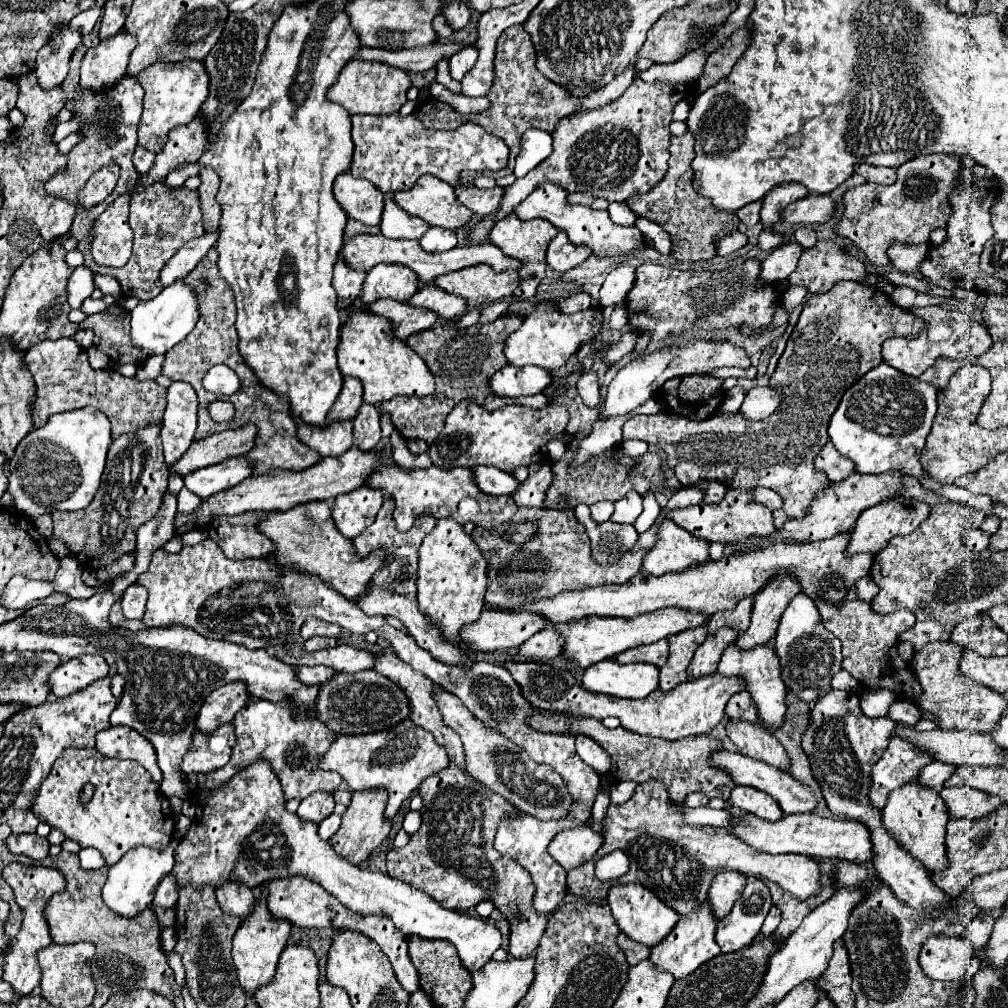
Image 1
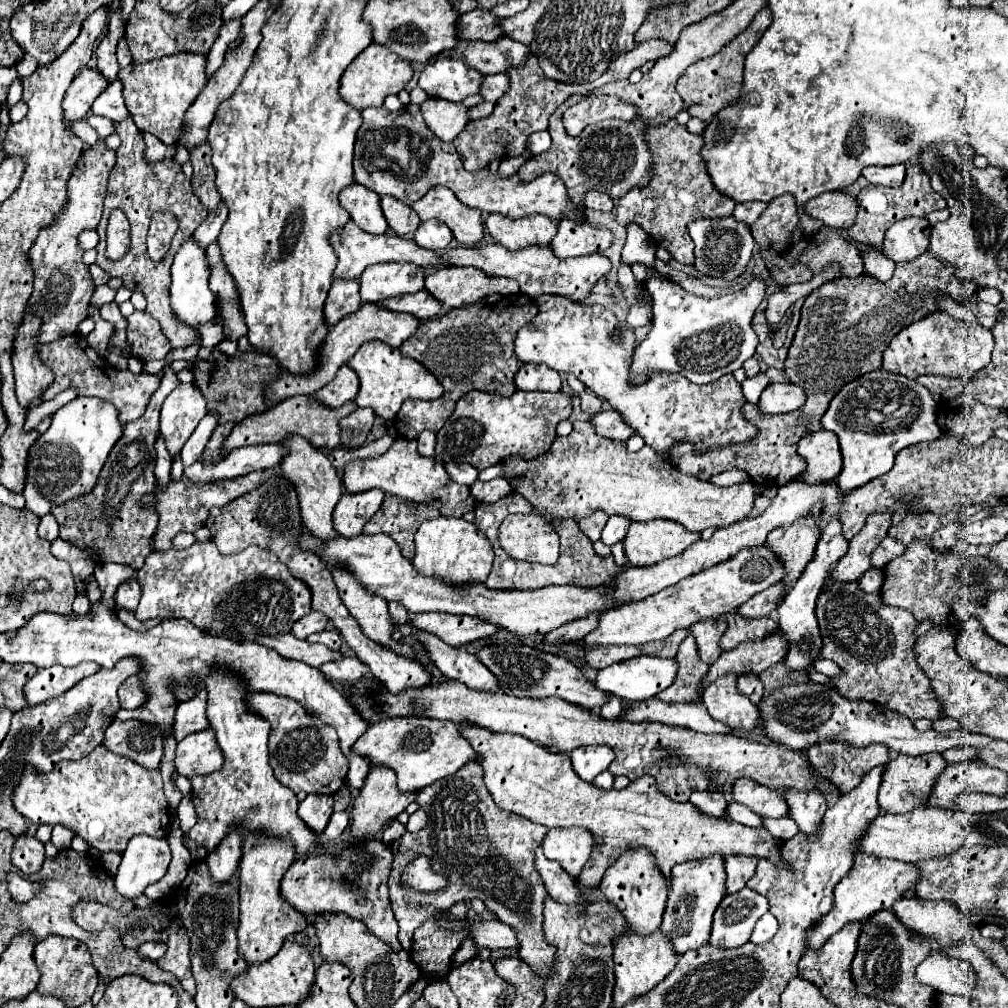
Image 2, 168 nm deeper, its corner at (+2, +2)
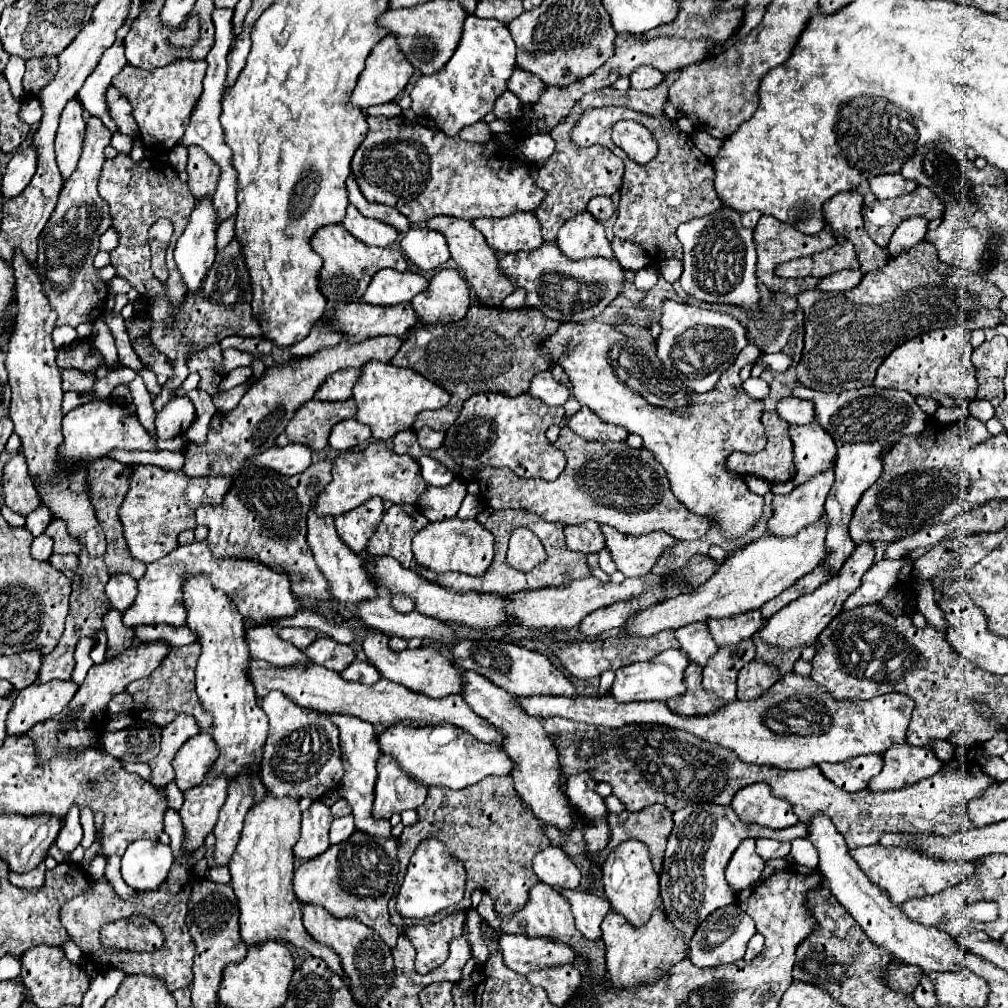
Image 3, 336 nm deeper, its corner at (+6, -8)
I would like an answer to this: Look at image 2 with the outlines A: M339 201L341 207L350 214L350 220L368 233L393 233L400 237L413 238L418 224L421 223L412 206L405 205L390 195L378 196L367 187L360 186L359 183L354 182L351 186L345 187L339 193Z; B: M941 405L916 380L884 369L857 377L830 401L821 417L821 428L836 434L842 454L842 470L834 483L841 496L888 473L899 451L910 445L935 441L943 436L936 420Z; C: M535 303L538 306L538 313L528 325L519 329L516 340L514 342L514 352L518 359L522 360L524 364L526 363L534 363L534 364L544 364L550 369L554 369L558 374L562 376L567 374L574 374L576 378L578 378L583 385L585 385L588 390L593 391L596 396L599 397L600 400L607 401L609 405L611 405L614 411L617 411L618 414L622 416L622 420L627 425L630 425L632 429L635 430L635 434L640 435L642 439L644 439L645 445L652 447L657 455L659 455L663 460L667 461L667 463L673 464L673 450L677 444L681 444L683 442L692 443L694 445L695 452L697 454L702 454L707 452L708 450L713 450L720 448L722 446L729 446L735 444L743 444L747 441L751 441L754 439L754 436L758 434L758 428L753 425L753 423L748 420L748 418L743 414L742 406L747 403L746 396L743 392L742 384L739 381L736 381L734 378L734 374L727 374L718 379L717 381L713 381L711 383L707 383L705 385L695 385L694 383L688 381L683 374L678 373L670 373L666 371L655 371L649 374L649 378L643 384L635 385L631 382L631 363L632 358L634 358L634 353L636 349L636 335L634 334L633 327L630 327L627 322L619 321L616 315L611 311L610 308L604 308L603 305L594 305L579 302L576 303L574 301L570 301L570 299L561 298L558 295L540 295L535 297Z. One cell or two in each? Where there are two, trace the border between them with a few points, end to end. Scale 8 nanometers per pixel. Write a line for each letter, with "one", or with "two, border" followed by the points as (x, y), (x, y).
A: two, border (379, 196), (380, 208), (390, 232)
B: one
C: one

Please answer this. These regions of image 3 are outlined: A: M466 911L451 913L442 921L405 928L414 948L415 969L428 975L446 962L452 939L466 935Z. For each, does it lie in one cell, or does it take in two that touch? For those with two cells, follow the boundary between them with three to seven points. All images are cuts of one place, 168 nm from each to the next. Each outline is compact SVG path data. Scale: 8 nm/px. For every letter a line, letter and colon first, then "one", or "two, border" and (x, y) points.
A: one

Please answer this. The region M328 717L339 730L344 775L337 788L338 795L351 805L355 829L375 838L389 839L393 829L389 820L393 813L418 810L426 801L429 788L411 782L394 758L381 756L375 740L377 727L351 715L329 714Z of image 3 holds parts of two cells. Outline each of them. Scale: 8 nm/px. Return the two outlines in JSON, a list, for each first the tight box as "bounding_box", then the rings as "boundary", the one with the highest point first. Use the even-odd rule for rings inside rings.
[{"bounding_box":[329,714,393,839],"boundary":[[[329,714],[329,719],[339,730],[339,745],[344,775],[337,792],[339,797],[346,799],[352,807],[355,829],[375,838],[389,839],[392,836],[393,825],[389,820],[375,820],[371,816],[374,801],[374,788],[377,778],[377,762],[381,756],[377,741],[377,727],[363,721],[359,717],[342,714]]]},{"bounding_box":[371,756,428,820],"boundary":[[[380,756],[371,816],[375,820],[390,820],[393,813],[402,813],[406,809],[418,810],[426,801],[428,790],[411,782],[394,758]]]}]

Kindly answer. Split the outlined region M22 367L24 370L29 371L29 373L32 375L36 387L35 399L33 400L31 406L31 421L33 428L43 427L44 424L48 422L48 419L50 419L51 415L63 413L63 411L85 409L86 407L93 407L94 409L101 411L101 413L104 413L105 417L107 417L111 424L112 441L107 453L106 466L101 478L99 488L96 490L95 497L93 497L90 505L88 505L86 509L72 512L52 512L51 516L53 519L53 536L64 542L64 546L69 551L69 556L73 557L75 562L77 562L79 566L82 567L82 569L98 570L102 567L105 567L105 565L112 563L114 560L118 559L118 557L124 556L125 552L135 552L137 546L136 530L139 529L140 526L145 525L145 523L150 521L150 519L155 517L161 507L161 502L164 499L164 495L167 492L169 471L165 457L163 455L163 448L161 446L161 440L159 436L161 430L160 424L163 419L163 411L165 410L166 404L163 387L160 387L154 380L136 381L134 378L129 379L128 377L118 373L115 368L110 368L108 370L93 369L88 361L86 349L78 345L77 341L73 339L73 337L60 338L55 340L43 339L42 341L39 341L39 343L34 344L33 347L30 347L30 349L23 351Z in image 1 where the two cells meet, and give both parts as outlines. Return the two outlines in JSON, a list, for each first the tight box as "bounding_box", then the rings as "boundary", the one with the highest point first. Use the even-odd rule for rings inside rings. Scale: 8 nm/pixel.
[{"bounding_box":[23,338,165,440],"boundary":[[[70,338],[43,339],[28,350],[23,351],[23,369],[29,371],[35,383],[35,399],[31,406],[31,421],[33,428],[43,427],[51,415],[93,407],[101,413],[111,424],[112,440],[126,433],[134,433],[150,425],[161,424],[165,410],[165,394],[154,380],[136,381],[118,373],[115,368],[108,370],[93,369],[88,361],[86,349],[78,345],[77,341]]]},{"bounding_box":[52,425,169,570],"boundary":[[[150,425],[111,441],[99,488],[86,509],[52,512],[53,536],[64,542],[82,569],[98,570],[125,552],[135,552],[136,530],[158,513],[167,492],[169,471],[160,440],[161,426]]]}]

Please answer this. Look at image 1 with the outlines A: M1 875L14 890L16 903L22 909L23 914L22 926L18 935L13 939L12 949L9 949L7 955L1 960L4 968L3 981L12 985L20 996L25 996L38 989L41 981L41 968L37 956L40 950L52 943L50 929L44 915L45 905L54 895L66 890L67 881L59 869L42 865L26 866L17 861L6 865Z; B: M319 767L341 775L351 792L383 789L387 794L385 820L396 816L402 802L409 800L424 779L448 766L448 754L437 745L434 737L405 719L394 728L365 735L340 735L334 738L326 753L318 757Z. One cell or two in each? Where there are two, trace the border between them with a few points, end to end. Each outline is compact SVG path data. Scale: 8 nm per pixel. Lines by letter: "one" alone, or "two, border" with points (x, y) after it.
A: one
B: one

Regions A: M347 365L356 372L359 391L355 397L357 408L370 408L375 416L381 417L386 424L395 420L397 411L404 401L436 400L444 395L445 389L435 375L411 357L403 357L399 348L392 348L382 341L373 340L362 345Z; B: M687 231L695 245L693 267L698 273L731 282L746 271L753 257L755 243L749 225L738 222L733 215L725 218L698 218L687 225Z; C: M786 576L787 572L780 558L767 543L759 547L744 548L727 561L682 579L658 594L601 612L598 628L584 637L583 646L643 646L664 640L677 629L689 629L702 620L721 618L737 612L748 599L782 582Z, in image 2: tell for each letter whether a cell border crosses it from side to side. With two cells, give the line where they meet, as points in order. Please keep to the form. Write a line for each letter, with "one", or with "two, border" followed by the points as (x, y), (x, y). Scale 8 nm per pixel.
A: one
B: one
C: one

